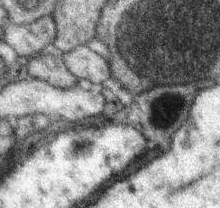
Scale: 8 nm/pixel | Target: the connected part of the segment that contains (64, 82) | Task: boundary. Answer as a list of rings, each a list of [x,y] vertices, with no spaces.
[[[42,54],[32,56],[28,62],[28,74],[60,89],[68,89],[83,83],[68,71],[62,56]]]

